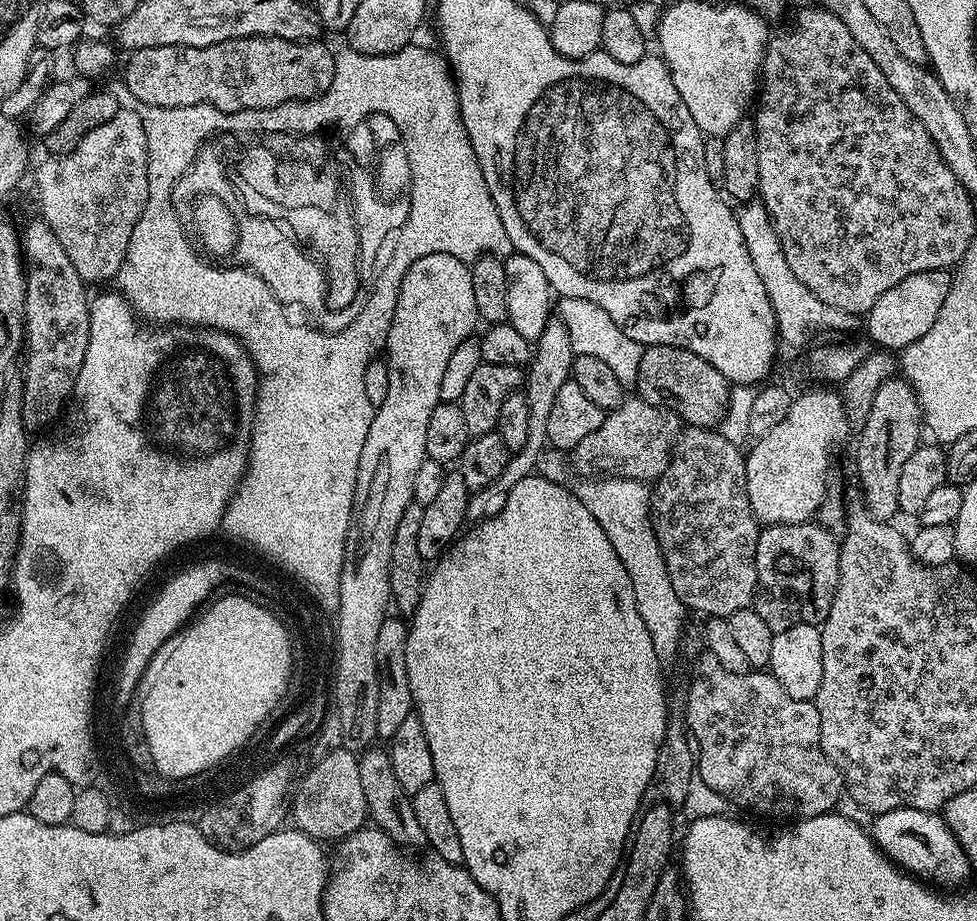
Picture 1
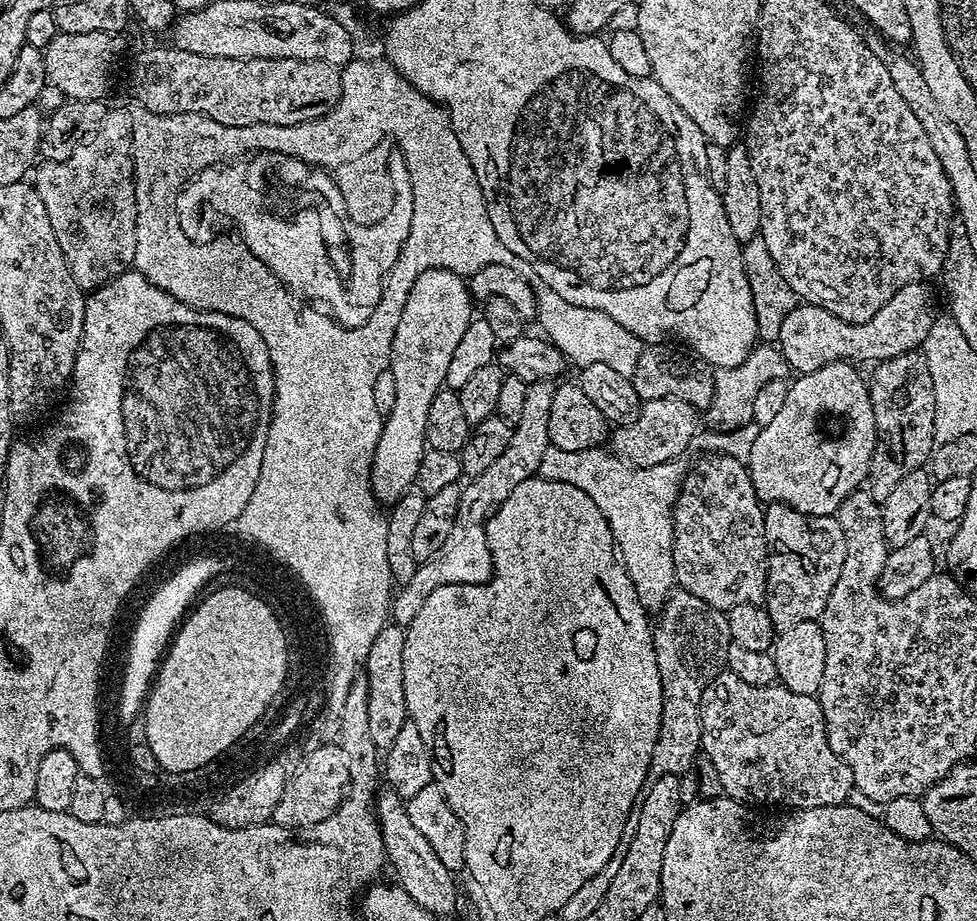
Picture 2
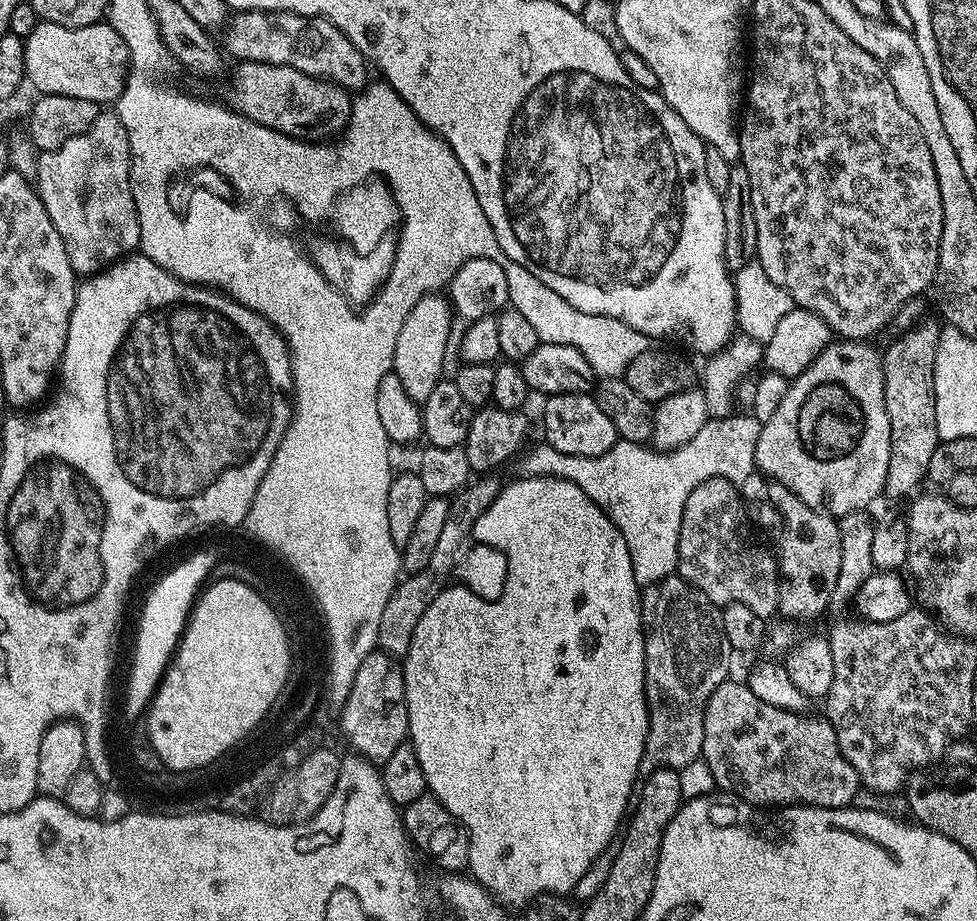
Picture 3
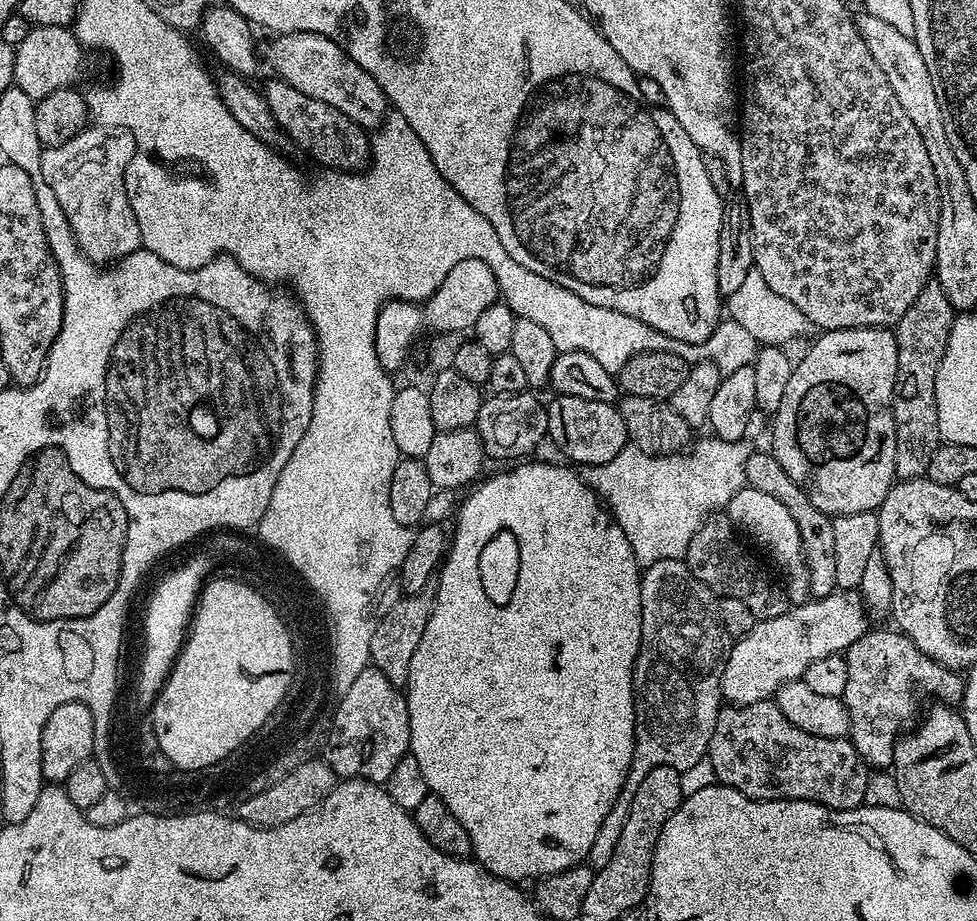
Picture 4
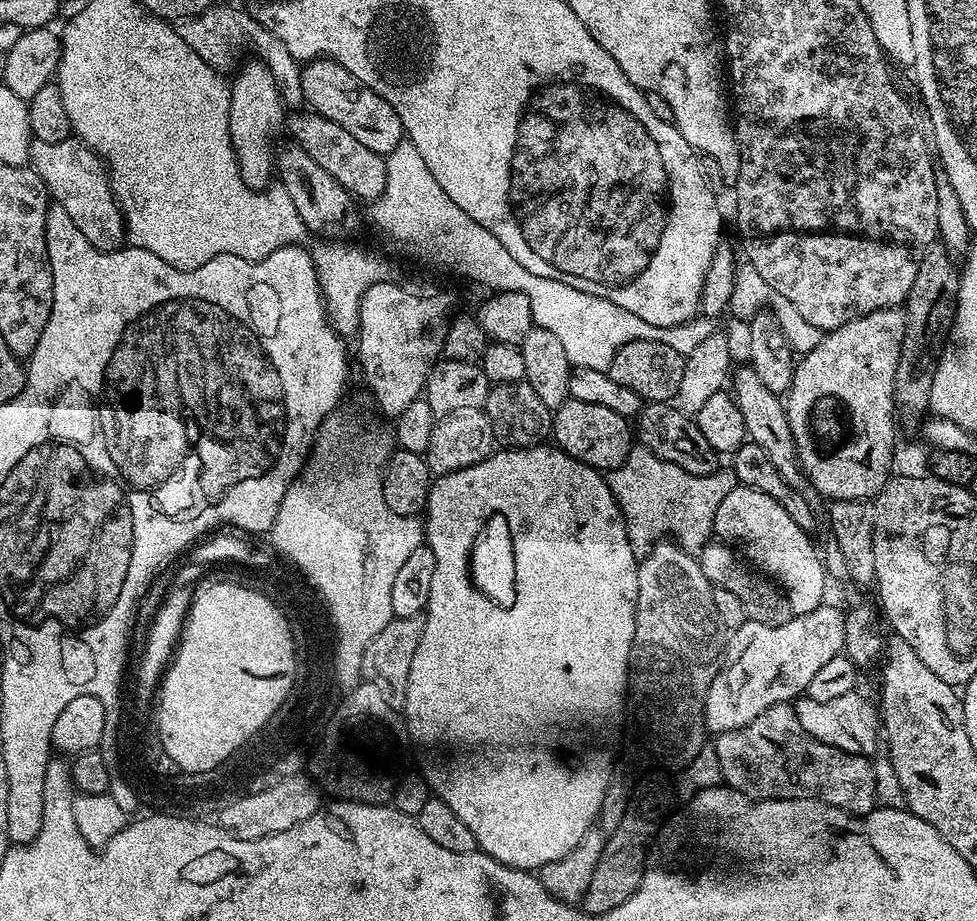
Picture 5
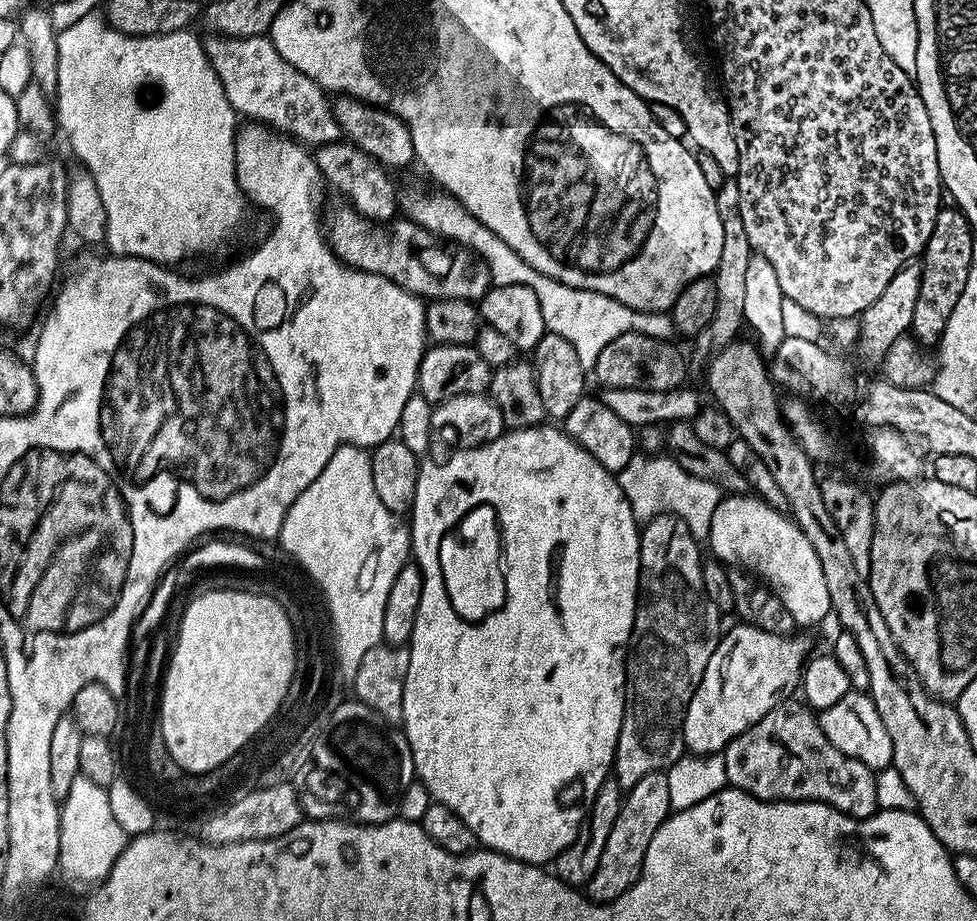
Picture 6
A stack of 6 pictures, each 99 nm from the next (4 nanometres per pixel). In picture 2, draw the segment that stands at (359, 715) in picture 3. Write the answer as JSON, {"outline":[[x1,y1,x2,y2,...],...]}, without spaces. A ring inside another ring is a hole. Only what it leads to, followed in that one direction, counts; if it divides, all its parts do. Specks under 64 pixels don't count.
{"outline":[[391,622,378,630,378,638,370,645,370,654,362,665,363,675,368,677,368,719,370,722,370,738,374,738,377,749,387,750,390,742,394,742,398,730,402,730,408,721,406,706,406,686,402,682,402,650,404,649,405,629]]}

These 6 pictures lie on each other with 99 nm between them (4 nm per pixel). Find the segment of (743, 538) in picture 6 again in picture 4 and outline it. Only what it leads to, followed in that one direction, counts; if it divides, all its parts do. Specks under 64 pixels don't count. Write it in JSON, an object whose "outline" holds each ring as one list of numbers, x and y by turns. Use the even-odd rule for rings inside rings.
{"outline":[[746,486,726,505,726,515,741,533,749,532,762,547,768,551,768,556,784,571,785,580,782,587,788,593,793,605,806,604,810,599,808,590,808,568,804,564,802,540,798,534,798,525,790,518,790,510,778,502,770,494,762,494,762,490]]}

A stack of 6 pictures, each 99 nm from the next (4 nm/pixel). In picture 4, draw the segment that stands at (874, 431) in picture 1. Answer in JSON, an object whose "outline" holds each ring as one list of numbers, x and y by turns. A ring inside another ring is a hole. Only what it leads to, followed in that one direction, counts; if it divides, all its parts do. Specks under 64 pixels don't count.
{"outline":[[929,282,922,294,914,298,914,306,910,306,894,326,898,358,892,417,896,423,894,470,897,481,927,477,930,458,934,458,934,450,942,442,938,430,936,371,946,350,953,319,954,313,946,302,946,294,942,294,939,284]]}

